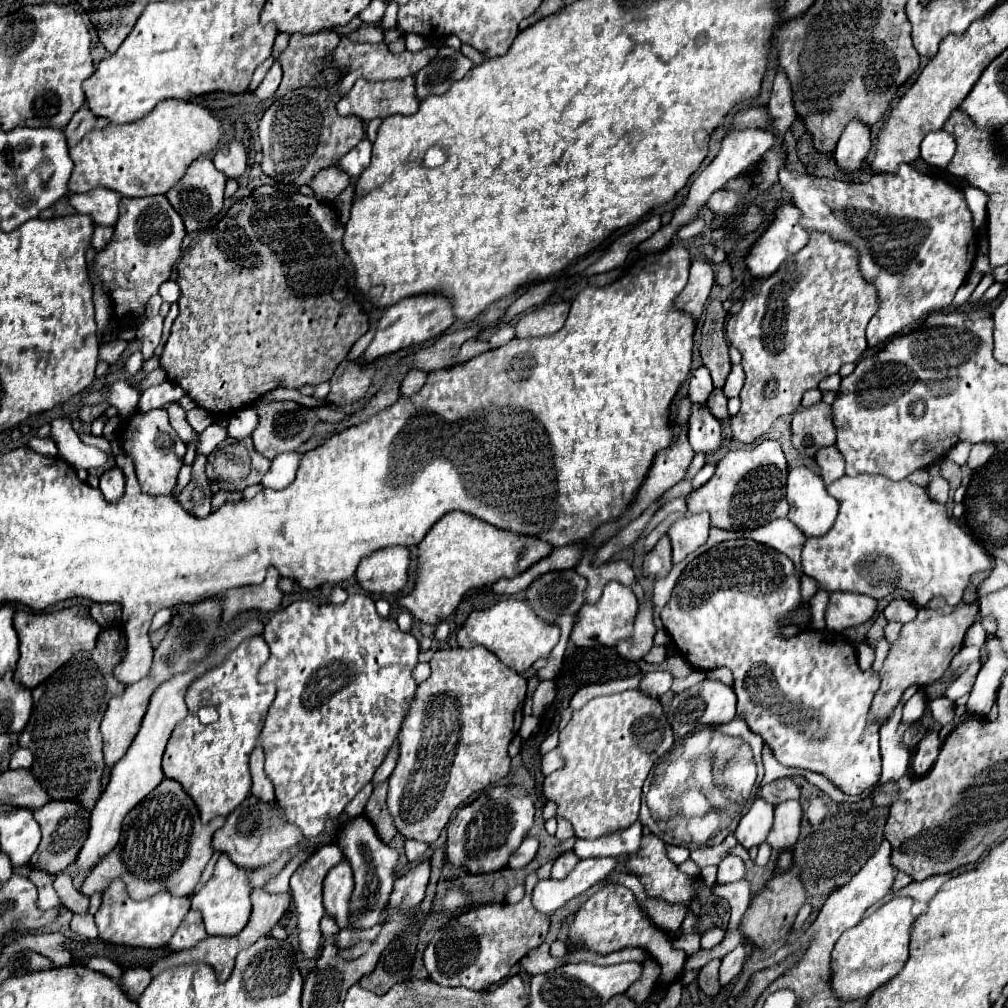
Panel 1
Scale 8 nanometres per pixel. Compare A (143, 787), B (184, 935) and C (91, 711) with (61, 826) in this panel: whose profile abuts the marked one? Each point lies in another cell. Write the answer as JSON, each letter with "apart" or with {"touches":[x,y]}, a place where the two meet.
{"A":{"touches":[84,838]},"B":"apart","C":{"touches":[73,802]}}

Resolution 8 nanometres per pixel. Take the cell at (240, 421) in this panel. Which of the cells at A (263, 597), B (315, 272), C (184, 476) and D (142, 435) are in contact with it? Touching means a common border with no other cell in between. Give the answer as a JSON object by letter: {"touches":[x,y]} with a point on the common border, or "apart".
{"A":"apart","B":{"touches":[239,409]},"C":"apart","D":"apart"}

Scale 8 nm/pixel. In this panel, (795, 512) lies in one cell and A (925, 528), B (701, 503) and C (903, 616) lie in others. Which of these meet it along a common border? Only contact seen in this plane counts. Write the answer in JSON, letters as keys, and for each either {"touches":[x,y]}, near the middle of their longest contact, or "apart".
{"A":{"touches":[835,517]},"B":{"touches":[785,493]},"C":"apart"}

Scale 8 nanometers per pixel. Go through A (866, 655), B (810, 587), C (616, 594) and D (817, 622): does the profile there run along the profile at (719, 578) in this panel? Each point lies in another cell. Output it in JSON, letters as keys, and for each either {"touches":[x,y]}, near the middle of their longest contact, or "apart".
{"A":{"touches":[857,661]},"B":{"touches":[799,590]},"C":"apart","D":{"touches":[815,630]}}

